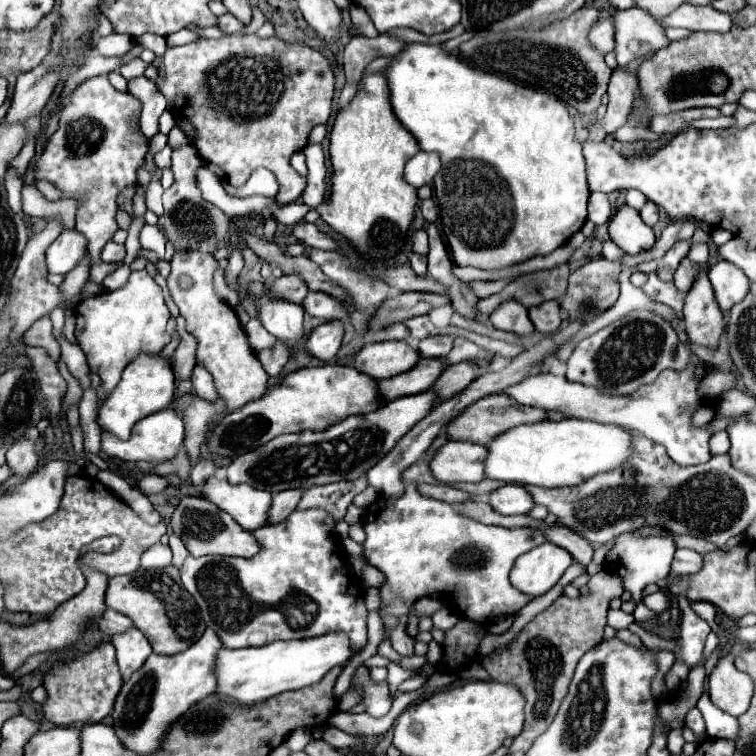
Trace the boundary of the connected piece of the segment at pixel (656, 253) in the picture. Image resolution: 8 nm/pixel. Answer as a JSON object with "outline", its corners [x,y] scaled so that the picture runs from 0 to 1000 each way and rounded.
{"outline":[[[903,291],[903,294],[890,294],[890,296],[885,296],[885,299],[877,304],[874,315],[866,320],[866,325],[864,325],[861,331],[848,333],[845,339],[827,339],[827,349],[832,349],[835,354],[840,354],[840,349],[845,349],[845,347],[869,344],[869,341],[874,341],[893,320],[898,320],[898,317],[914,317],[914,312],[917,312],[917,307],[919,307],[922,302],[927,302],[927,304],[933,304],[933,307],[940,307],[943,299],[935,299],[935,294],[909,294],[909,291]]]}

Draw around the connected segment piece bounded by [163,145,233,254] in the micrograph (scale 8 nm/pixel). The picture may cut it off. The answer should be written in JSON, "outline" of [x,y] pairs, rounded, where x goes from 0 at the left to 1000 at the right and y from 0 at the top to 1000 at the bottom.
{"outline":[[[247,192],[229,198],[228,202],[229,233],[231,241],[226,249],[216,257],[216,272],[218,272],[218,299],[216,307],[221,312],[221,320],[229,323],[231,333],[250,333],[261,331],[269,336],[282,336],[292,325],[300,325],[306,317],[306,288],[295,283],[287,272],[279,272],[279,267],[269,265],[266,251],[261,249],[258,230],[269,220],[266,209],[261,206],[261,198]]]}

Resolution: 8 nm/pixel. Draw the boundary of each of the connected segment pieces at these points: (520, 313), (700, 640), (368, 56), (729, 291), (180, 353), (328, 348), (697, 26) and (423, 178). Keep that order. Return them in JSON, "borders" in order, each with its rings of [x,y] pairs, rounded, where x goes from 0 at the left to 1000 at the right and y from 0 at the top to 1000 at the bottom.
{"borders":[[[[668,397],[647,415],[647,426],[655,434],[684,439],[684,442],[702,442],[708,434],[697,418],[697,407],[689,405],[684,397]]],[[[898,788],[898,804],[901,804],[901,825],[898,825],[898,844],[896,844],[896,862],[893,870],[909,878],[909,884],[919,884],[930,876],[930,857],[933,844],[940,836],[938,825],[922,815],[922,810],[914,804],[914,796],[906,788]]],[[[504,45],[499,50],[483,50],[483,48],[470,48],[462,53],[456,61],[454,71],[454,90],[459,98],[459,108],[472,114],[475,103],[480,101],[483,87],[501,77],[501,74],[517,74],[525,66],[533,63],[533,53],[517,50],[512,45]]],[[[948,347],[938,357],[938,370],[946,384],[946,397],[954,410],[967,410],[975,399],[980,399],[991,384],[991,368],[978,357],[978,352],[967,347]]],[[[239,418],[234,421],[234,439],[239,442],[239,452],[226,474],[226,484],[234,497],[234,505],[242,505],[242,503],[253,500],[253,487],[258,487],[261,450],[245,437],[245,423]]],[[[433,426],[433,429],[419,431],[403,452],[406,468],[422,476],[430,476],[430,479],[440,476],[448,466],[454,442],[456,437],[454,431],[448,431],[448,426]]],[[[906,3],[890,19],[885,19],[877,32],[890,37],[909,37],[914,42],[962,42],[967,37],[967,21],[959,16],[948,16],[940,5],[917,8]]],[[[552,201],[536,220],[536,238],[546,249],[557,249],[562,243],[570,243],[573,233],[581,228],[583,212],[575,201]]]]}

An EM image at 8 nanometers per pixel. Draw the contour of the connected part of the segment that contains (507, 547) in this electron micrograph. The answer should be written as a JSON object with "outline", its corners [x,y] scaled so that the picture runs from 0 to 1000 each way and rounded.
{"outline":[[[538,640],[538,643],[536,643],[536,651],[533,651],[530,656],[525,656],[525,659],[520,659],[520,656],[504,656],[504,659],[509,659],[509,661],[501,661],[501,664],[491,667],[488,672],[493,672],[493,675],[485,675],[483,683],[480,683],[480,698],[488,698],[488,706],[485,706],[485,714],[483,714],[480,722],[483,722],[483,738],[485,738],[485,743],[488,743],[491,749],[501,751],[501,754],[512,762],[509,775],[504,775],[504,791],[507,791],[504,804],[509,804],[515,812],[525,812],[525,815],[538,812],[538,810],[541,810],[541,799],[546,799],[549,794],[554,794],[554,791],[560,791],[560,788],[565,788],[565,786],[578,786],[578,788],[589,788],[589,786],[591,786],[591,788],[594,788],[594,802],[597,802],[597,807],[602,807],[607,815],[620,817],[620,820],[623,820],[623,817],[660,817],[660,815],[671,815],[671,812],[684,812],[697,796],[705,794],[705,791],[697,791],[697,786],[692,786],[692,783],[687,783],[687,780],[681,780],[681,778],[676,775],[676,770],[673,770],[673,757],[676,757],[676,751],[679,751],[681,738],[687,738],[689,733],[700,730],[702,725],[718,720],[718,717],[724,717],[721,709],[718,709],[713,701],[700,701],[700,698],[676,698],[676,701],[673,701],[673,698],[663,698],[663,696],[636,693],[636,690],[631,690],[631,688],[626,688],[626,685],[610,683],[610,680],[607,680],[597,667],[591,667],[591,664],[583,664],[583,661],[565,659],[565,656],[554,653],[554,648],[552,648],[549,640]]]}

